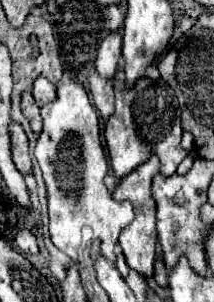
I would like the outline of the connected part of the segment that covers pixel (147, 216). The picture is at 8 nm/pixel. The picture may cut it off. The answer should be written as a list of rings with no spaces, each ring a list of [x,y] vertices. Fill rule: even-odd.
[[[151,157],[147,163],[139,165],[133,173],[123,177],[119,185],[113,191],[115,201],[129,201],[135,209],[135,221],[121,233],[119,243],[123,249],[123,255],[127,259],[127,265],[137,271],[143,277],[153,277],[153,261],[155,261],[155,245],[157,245],[157,219],[155,219],[155,201],[151,197],[151,181],[159,173],[159,159]]]

